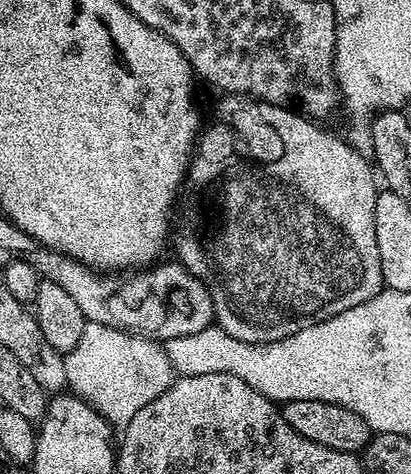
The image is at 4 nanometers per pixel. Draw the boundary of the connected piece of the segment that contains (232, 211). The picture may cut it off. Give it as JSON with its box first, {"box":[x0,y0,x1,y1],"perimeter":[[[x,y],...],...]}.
{"box":[175,94,382,344],"perimeter":[[[229,94],[224,97],[225,101],[218,106],[213,112],[213,121],[208,121],[207,127],[200,133],[195,149],[195,155],[189,162],[189,174],[187,177],[187,192],[189,188],[189,201],[185,204],[185,217],[181,220],[181,225],[176,225],[175,240],[178,240],[176,259],[180,264],[188,269],[189,273],[197,276],[209,288],[210,296],[214,302],[214,314],[216,316],[216,327],[222,328],[224,332],[231,338],[242,340],[248,344],[270,344],[271,342],[279,342],[283,338],[287,338],[291,334],[295,334],[299,330],[303,330],[307,326],[315,326],[319,322],[323,322],[327,318],[331,318],[335,314],[343,314],[343,310],[351,310],[351,306],[359,306],[363,302],[367,302],[373,297],[374,292],[382,287],[381,267],[379,266],[379,246],[375,246],[375,198],[379,191],[379,184],[373,181],[374,169],[371,167],[370,161],[360,156],[355,149],[349,144],[344,144],[337,136],[332,136],[329,132],[324,132],[320,123],[314,122],[310,117],[302,114],[297,110],[290,110],[288,107],[280,104],[268,104],[266,100],[254,100],[252,98],[242,98],[236,94]]]}

